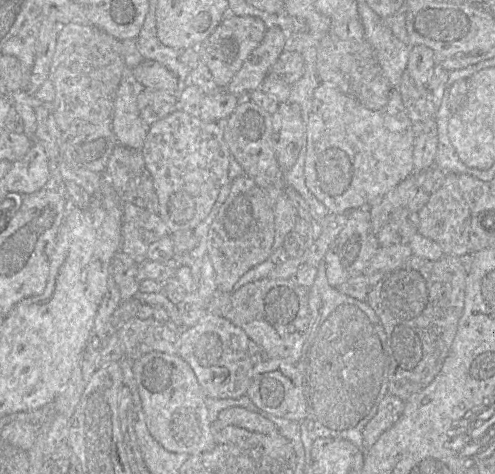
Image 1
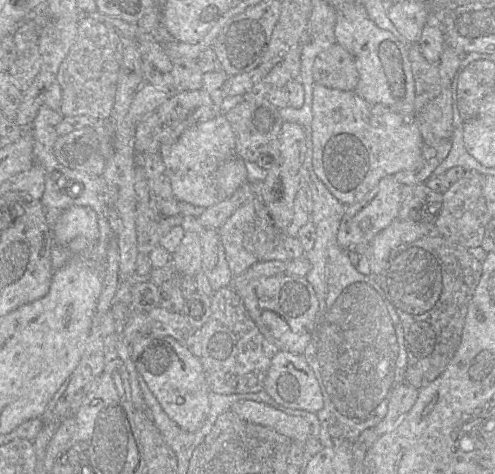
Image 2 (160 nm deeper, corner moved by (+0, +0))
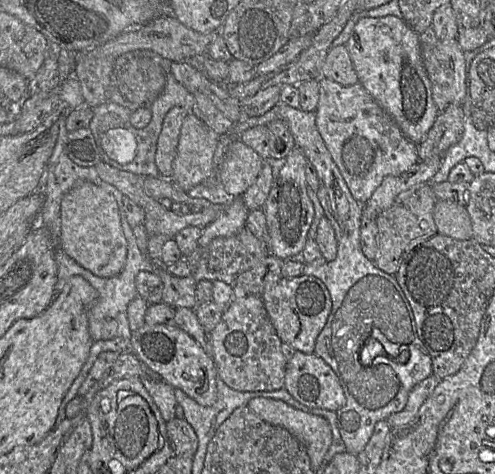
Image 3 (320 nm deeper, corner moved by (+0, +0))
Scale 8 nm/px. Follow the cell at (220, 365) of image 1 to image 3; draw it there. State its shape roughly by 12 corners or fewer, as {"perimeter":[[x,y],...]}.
{"perimeter":[[234,286],[211,332],[217,376],[284,388],[287,360],[261,296]]}

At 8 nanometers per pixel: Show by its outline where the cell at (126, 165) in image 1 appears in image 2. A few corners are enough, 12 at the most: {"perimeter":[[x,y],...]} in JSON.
{"perimeter":[[136,152],[154,210],[180,214],[160,154]]}

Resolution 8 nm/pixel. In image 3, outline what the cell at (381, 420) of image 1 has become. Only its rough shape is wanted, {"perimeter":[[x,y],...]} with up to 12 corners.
{"perimeter":[[430,375],[415,385],[404,409],[386,419],[391,428],[412,421],[442,379]]}

